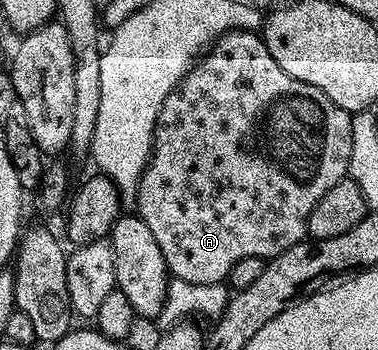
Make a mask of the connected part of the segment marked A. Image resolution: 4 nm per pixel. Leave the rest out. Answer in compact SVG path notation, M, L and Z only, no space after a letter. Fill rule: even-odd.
M231 30L229 34L220 35L212 43L207 53L193 65L192 69L188 71L188 75L170 92L170 96L166 96L166 100L162 104L160 115L156 121L156 131L154 132L154 140L152 141L152 159L148 161L148 167L145 168L142 180L138 184L134 195L134 201L136 201L134 210L144 221L146 228L150 228L151 234L154 235L154 240L158 240L158 248L162 248L162 256L166 260L168 273L172 278L189 282L192 285L218 285L227 279L230 268L234 268L234 264L238 264L238 260L246 260L246 256L254 256L255 258L263 258L265 260L276 258L282 252L286 252L286 248L294 248L294 244L305 241L308 233L308 217L314 208L314 204L318 204L318 200L322 200L322 196L326 196L326 192L330 192L330 188L334 188L334 184L338 184L346 177L351 159L352 114L349 111L338 108L338 104L334 104L334 100L330 100L330 96L326 96L326 92L314 88L314 84L306 84L302 80L294 80L294 76L290 76L290 72L282 72L282 68L278 68L278 60L274 60L274 56L270 56L264 39L259 33L250 30Z

